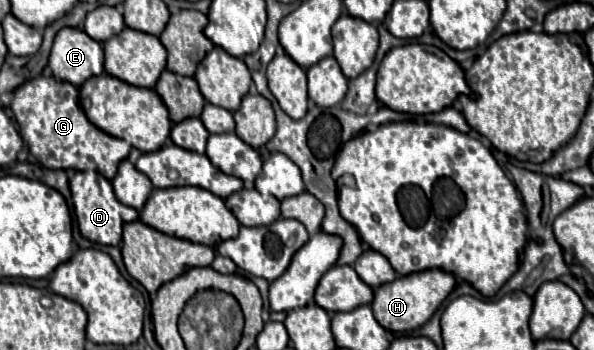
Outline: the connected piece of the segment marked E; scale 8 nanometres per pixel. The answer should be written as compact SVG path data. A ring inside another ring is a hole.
M64 26L54 38L48 66L52 68L54 78L70 82L74 86L80 86L84 80L88 80L92 76L100 76L104 72L104 52L102 52L100 42L92 40L84 30Z

